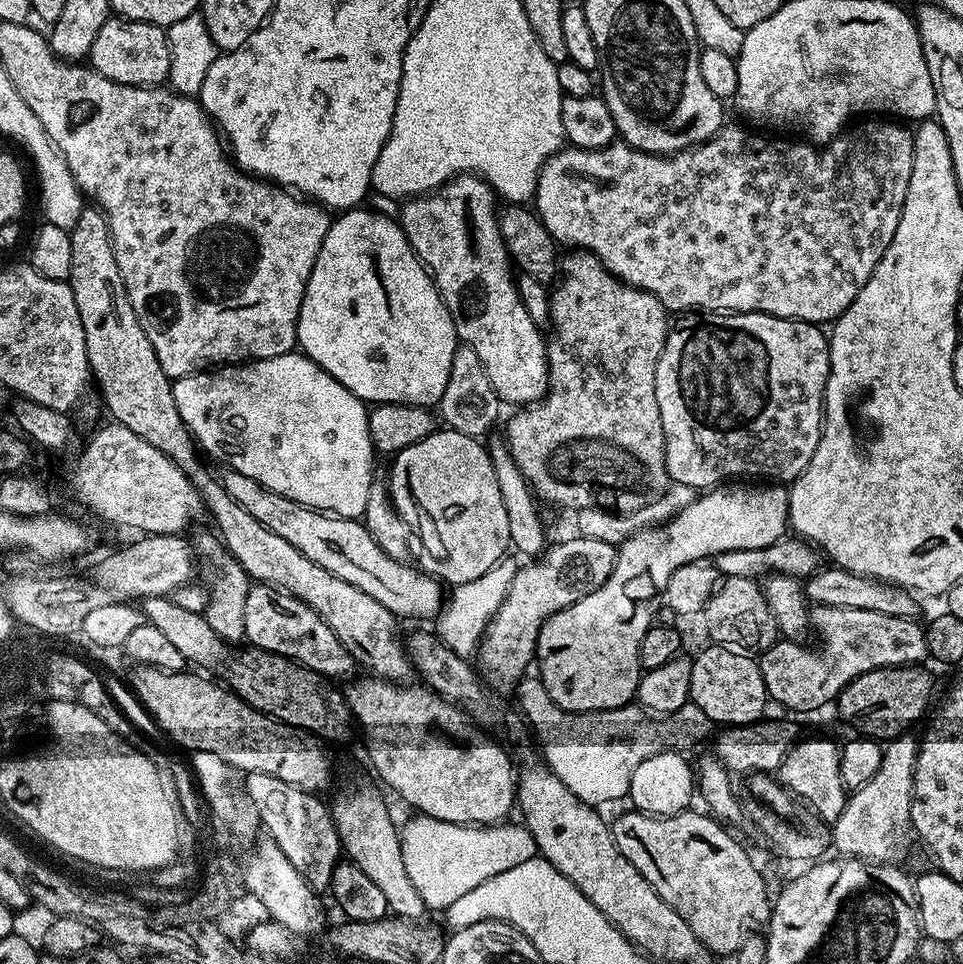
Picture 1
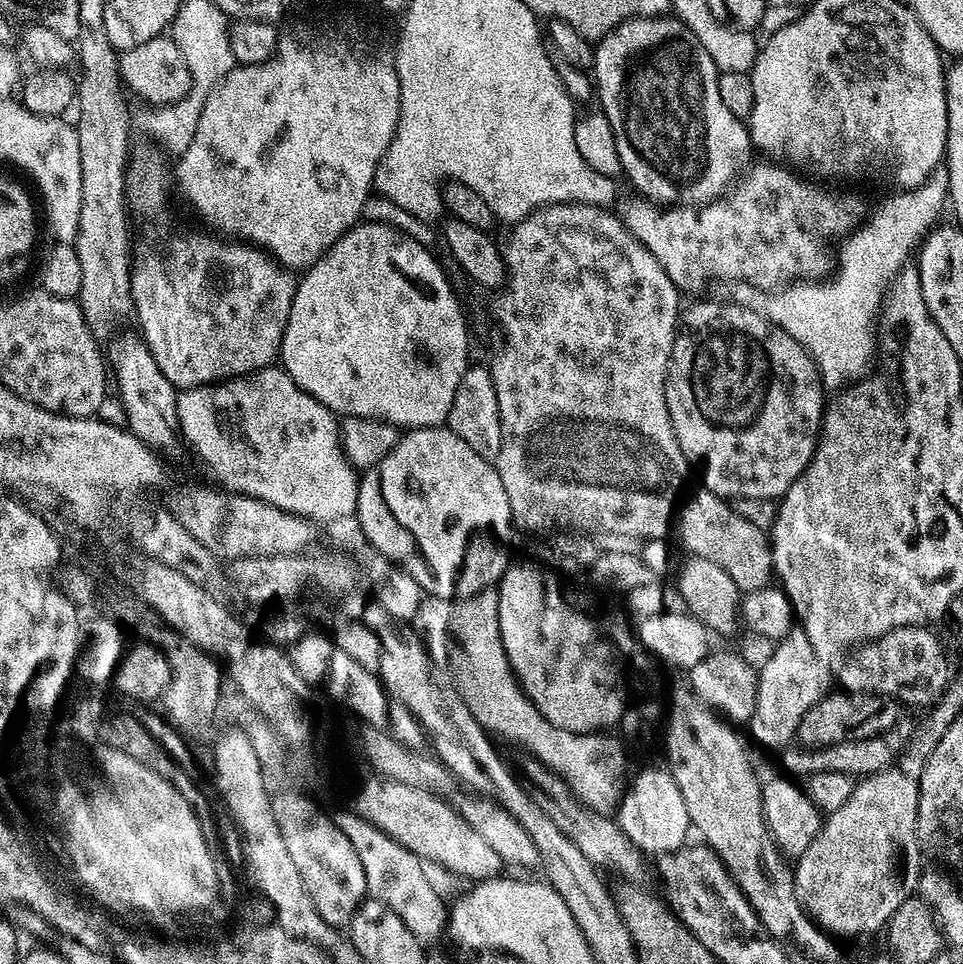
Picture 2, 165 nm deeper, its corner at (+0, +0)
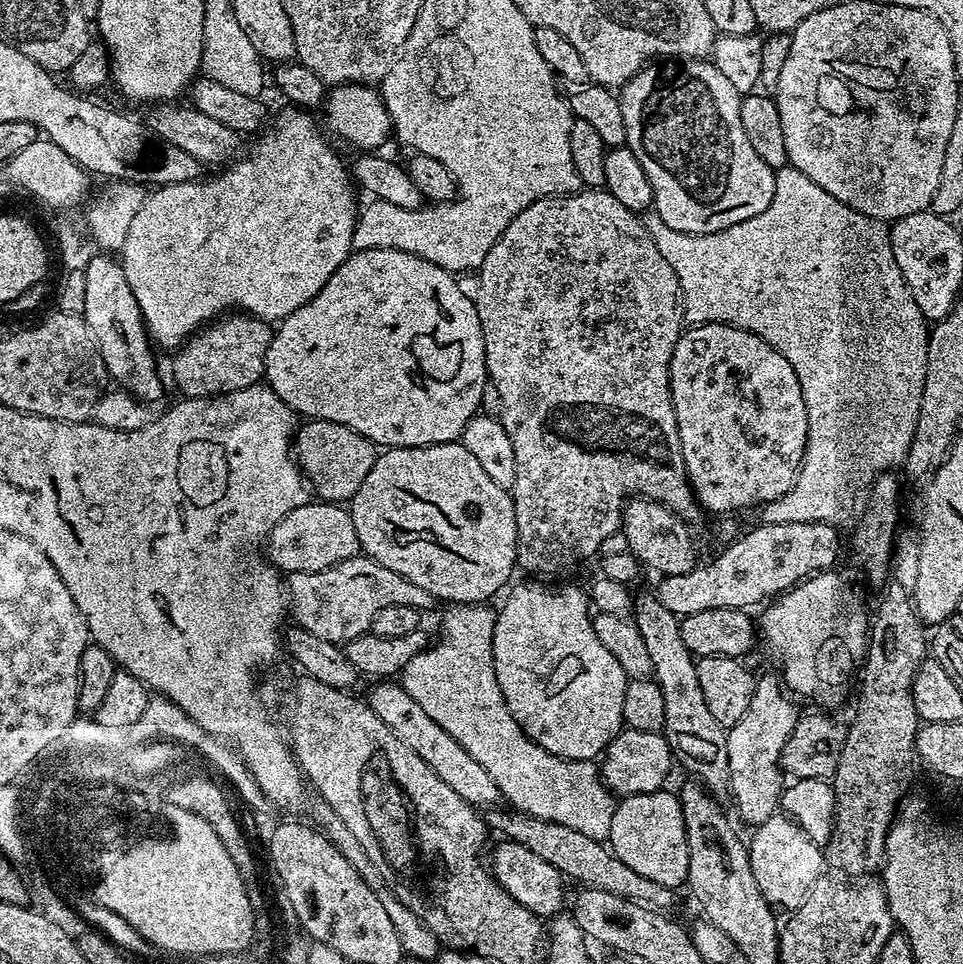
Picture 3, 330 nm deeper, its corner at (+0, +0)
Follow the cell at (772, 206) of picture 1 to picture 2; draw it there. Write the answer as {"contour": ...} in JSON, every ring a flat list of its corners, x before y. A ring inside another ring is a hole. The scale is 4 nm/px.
{"contour":[[775,162,763,163,753,163,731,185,730,190,724,192,722,198,712,199,703,206,663,208,647,198,635,198,624,205,621,203,618,215,630,234,634,234,634,238,638,238,638,242,654,254,662,270,666,270,670,282,674,282,674,286,684,294,702,291,704,280,732,280,752,288,775,290,802,280,819,282,825,279,834,268,832,240,839,241,848,233,855,232,864,223,866,212,850,197,831,192,828,188,819,188,811,184,816,182,787,166]]}

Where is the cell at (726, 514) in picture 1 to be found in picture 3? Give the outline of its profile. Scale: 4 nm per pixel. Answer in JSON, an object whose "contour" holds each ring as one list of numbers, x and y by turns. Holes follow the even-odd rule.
{"contour":[[536,578,515,584,507,589,508,597,496,612,492,639,494,670,502,698,520,729,542,750,563,760,595,761,625,727,622,698,630,677,618,666,618,658,598,642,587,591,580,592,576,584,564,584,561,588,556,584,539,584]]}

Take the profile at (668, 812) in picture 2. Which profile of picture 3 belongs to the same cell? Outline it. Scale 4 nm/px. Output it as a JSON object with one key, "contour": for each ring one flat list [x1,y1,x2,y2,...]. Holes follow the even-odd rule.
{"contour":[[661,790,623,797,613,807,607,843,630,870,658,882,658,886,679,889,688,879,688,843,680,797,675,791]]}

